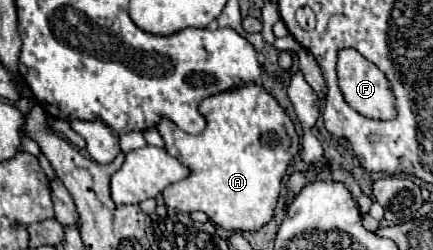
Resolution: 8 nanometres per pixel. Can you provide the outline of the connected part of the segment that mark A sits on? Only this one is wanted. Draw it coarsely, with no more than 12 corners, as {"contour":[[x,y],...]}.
{"contour":[[255,83],[203,99],[203,133],[165,117],[189,169],[167,207],[227,231],[273,217],[299,135]]}

